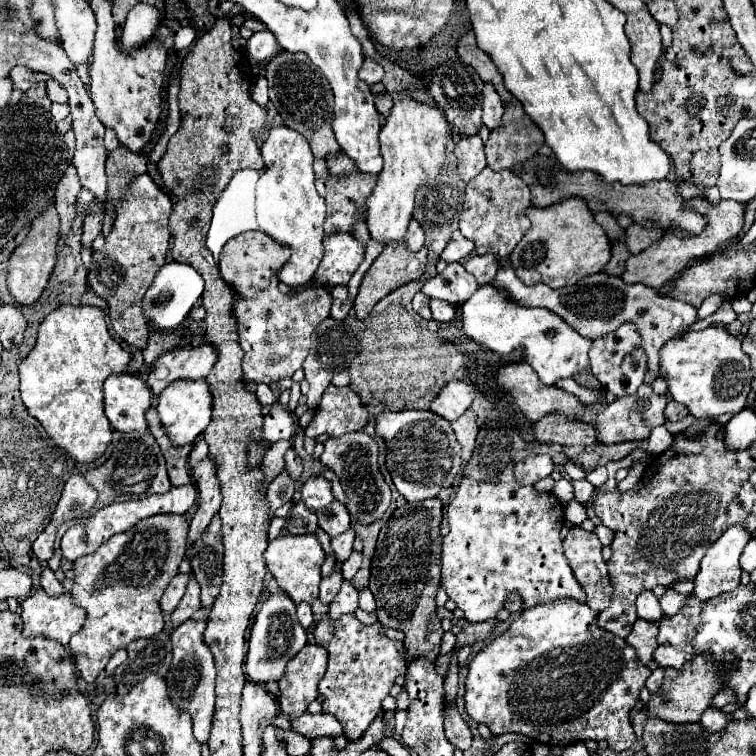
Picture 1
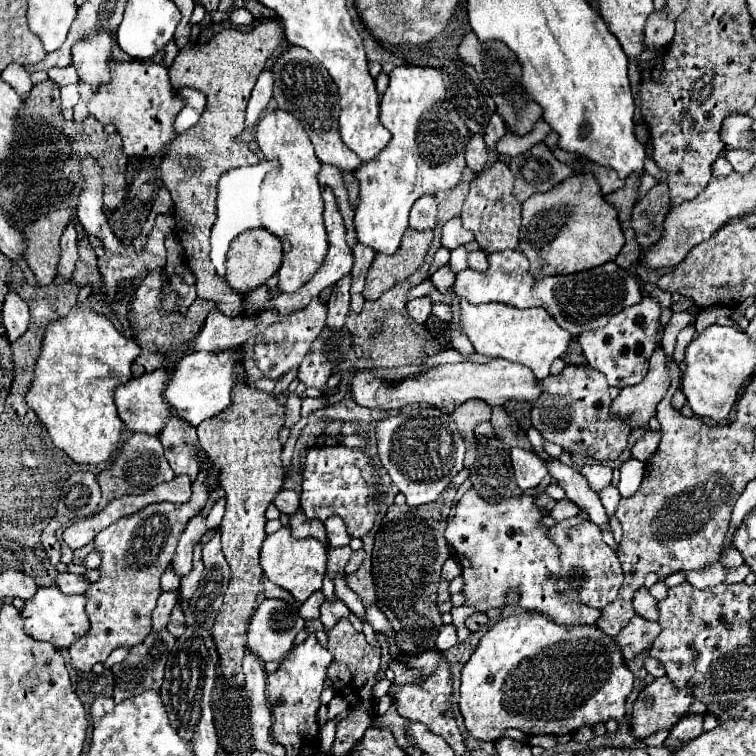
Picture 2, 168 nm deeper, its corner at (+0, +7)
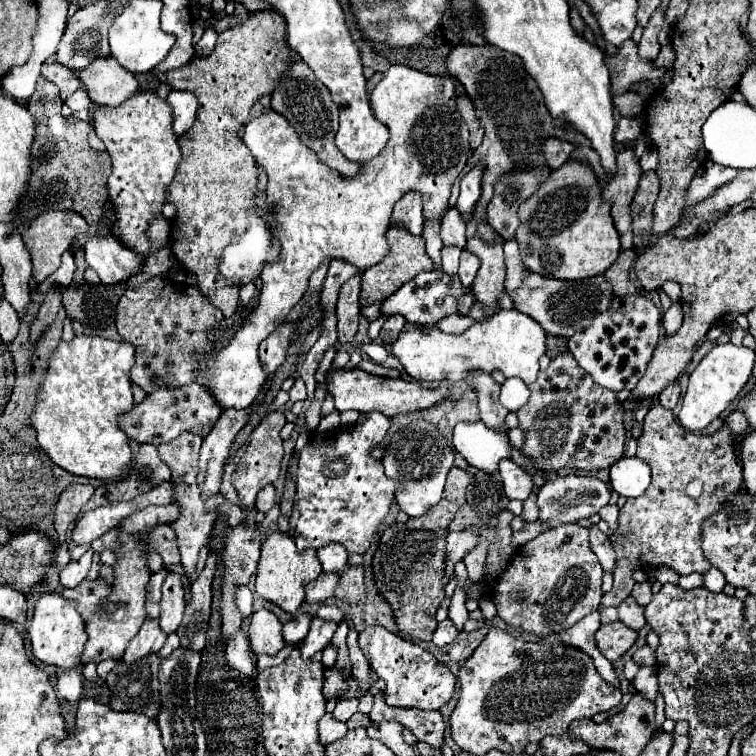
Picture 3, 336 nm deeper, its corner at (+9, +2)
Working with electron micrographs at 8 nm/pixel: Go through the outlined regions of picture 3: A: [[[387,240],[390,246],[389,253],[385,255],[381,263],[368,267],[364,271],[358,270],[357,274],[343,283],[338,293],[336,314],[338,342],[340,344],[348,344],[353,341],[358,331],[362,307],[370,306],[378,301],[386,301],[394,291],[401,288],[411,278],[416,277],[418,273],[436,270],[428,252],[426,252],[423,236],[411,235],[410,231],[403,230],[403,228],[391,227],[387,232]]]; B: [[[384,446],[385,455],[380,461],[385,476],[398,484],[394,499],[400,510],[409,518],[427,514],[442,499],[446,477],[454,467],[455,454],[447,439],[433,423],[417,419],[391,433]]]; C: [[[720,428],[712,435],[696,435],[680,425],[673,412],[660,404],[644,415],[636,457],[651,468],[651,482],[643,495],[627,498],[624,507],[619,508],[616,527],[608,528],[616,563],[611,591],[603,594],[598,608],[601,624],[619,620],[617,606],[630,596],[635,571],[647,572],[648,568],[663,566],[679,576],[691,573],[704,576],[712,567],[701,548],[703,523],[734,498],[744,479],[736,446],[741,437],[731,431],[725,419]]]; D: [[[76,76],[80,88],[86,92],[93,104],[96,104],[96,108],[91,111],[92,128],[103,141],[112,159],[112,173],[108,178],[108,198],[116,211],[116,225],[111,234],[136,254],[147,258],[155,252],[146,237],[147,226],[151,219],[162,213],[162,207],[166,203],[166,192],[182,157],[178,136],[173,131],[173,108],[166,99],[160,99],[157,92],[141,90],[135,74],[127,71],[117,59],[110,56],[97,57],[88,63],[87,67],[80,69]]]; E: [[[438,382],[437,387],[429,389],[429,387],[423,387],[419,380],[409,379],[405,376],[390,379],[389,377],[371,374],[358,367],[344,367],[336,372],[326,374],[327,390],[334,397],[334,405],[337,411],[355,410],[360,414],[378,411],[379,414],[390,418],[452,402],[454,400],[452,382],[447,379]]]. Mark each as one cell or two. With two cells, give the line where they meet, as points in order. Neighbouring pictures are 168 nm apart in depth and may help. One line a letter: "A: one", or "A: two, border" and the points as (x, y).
A: two, border (363, 271), (360, 275), (358, 297), (361, 307)
B: one
C: one
D: two, border (140, 89), (115, 106), (108, 104), (96, 106)
E: one

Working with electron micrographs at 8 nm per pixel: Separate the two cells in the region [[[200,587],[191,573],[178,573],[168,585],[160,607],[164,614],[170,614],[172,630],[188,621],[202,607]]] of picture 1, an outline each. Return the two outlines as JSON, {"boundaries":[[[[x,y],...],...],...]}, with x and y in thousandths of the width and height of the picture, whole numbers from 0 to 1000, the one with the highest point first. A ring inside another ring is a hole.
{"boundaries":[[[[235,758],[222,774],[214,791],[212,791],[212,803],[217,812],[228,812],[235,803],[241,788],[246,782],[250,771],[250,765],[255,763],[253,758]]],[[[257,763],[250,765],[249,775],[234,806],[225,812],[228,833],[234,832],[241,824],[254,817],[257,811],[267,803],[265,783],[266,780],[259,766]]]]}

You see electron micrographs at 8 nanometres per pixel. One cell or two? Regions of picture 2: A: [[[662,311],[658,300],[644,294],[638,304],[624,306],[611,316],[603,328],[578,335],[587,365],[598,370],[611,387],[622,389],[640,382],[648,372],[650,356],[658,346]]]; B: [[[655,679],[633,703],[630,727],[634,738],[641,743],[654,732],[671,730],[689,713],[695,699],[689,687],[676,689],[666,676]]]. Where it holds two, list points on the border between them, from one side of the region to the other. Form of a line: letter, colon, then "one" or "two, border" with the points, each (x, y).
A: one
B: one

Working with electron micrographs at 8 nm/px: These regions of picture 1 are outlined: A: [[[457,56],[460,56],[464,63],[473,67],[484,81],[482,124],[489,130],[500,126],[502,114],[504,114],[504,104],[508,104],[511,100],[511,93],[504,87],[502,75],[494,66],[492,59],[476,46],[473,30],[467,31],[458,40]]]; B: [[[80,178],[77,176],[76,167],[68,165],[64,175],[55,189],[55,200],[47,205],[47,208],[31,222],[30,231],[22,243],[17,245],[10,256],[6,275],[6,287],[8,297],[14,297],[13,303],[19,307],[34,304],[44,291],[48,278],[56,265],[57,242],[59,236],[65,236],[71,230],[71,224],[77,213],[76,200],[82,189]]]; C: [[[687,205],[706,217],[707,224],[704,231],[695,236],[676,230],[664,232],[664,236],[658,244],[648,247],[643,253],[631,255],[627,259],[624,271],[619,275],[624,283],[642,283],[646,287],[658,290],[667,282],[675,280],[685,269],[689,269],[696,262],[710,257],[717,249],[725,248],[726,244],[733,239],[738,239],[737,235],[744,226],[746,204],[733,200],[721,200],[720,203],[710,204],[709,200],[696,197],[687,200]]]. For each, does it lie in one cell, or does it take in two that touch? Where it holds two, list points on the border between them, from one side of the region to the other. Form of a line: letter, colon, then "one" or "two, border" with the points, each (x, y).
A: two, border (484, 82), (487, 81), (492, 85), (503, 104)
B: two, border (54, 201), (59, 218), (59, 235)
C: one

